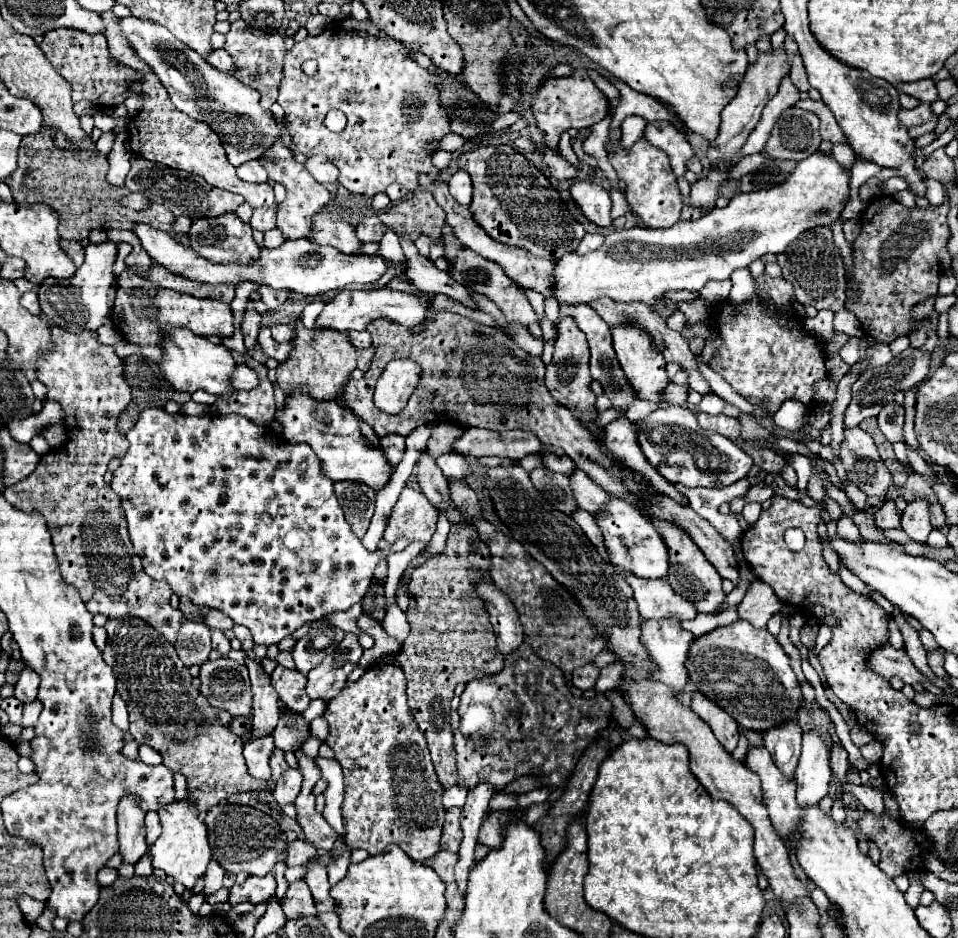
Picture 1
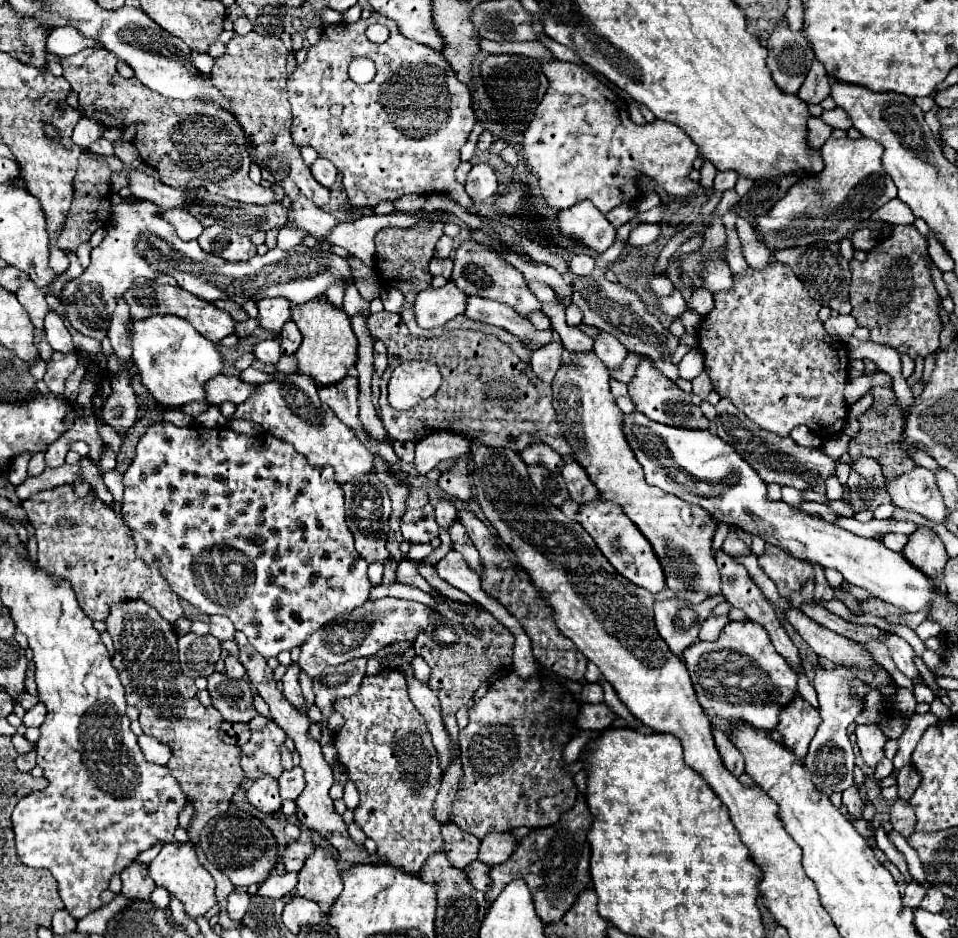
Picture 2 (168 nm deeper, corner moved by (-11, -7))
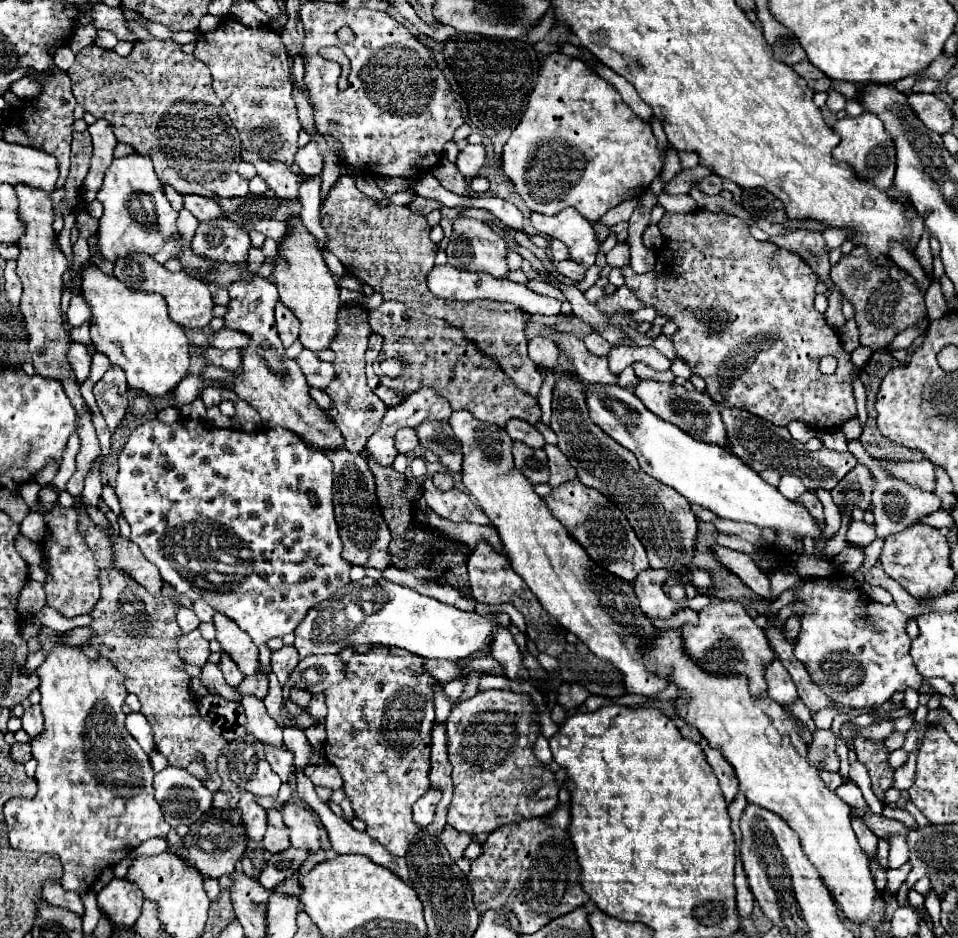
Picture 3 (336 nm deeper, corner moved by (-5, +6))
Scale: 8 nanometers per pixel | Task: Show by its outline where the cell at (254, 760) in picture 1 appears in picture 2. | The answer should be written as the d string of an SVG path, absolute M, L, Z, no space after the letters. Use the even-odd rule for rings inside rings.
M257 777L257 781L253 781L253 785L247 789L247 801L263 813L275 813L281 807L279 783L275 777Z

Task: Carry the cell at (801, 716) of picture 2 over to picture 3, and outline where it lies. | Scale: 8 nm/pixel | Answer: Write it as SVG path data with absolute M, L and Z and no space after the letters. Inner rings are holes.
M775 658L773 662L769 662L765 666L765 682L767 682L767 694L781 706L789 708L797 700L795 684L793 684L789 672L783 668L779 658Z

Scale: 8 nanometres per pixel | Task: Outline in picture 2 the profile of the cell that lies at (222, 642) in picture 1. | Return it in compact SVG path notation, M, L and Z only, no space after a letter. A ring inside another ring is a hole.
M229 655L227 659L225 659L225 673L227 673L227 677L233 677L233 679L243 679L245 677L245 667L241 665L241 661L237 659L237 657L233 657L233 655Z

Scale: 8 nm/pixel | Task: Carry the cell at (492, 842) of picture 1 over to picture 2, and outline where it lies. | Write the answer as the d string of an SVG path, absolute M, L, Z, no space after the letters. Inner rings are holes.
M513 831L489 833L485 839L481 839L481 849L479 849L479 857L477 859L487 863L487 865L503 863L517 849L517 843L519 841L513 835Z

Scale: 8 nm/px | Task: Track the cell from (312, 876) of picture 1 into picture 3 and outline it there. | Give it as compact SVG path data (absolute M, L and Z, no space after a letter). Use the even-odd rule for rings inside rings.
M287 800L279 810L283 814L285 826L289 828L291 846L295 848L305 846L309 848L311 854L315 854L321 848L321 844L319 844L319 828L315 824L311 810L295 800Z

